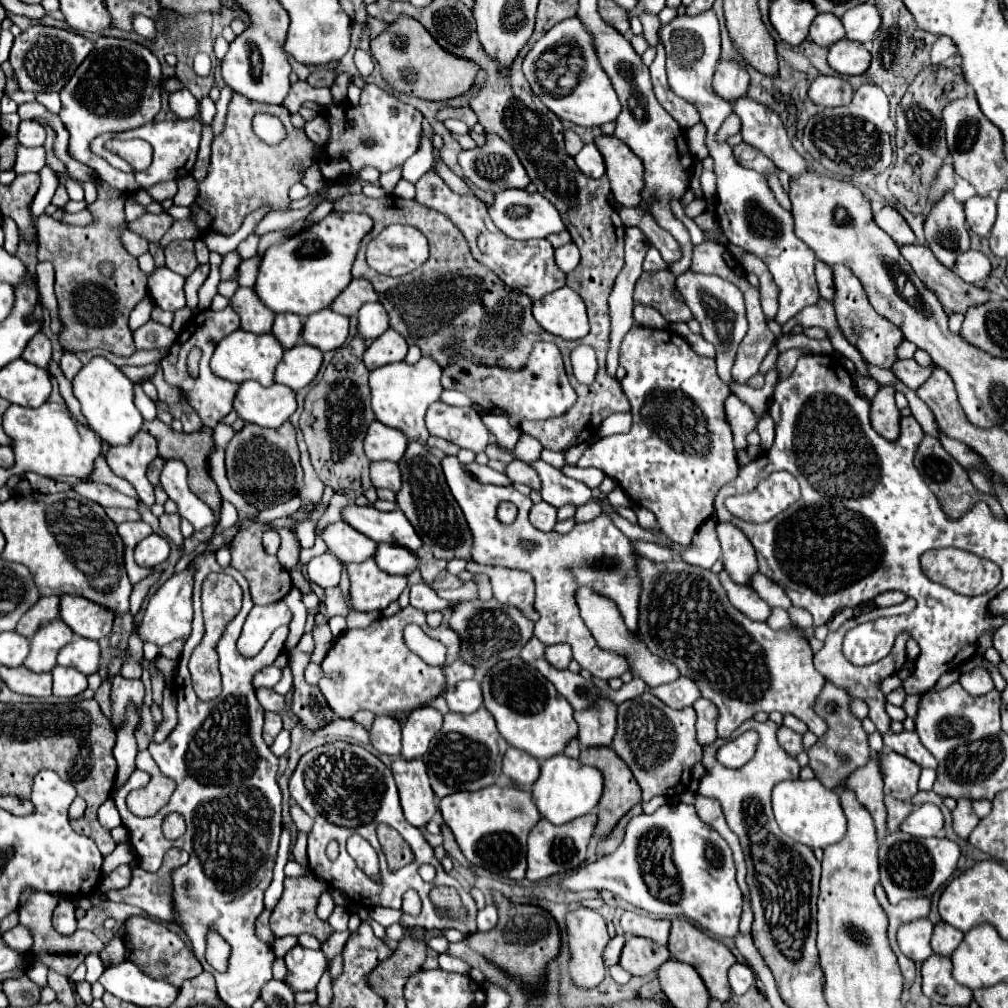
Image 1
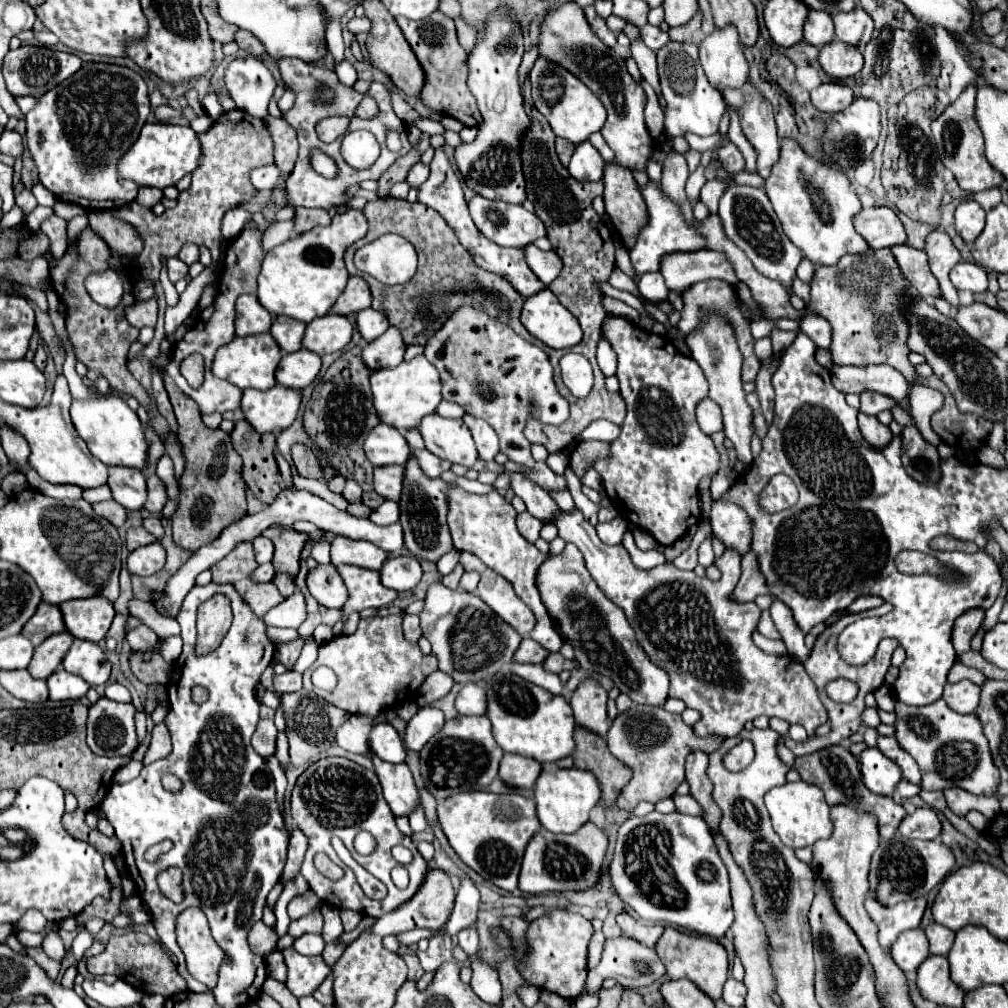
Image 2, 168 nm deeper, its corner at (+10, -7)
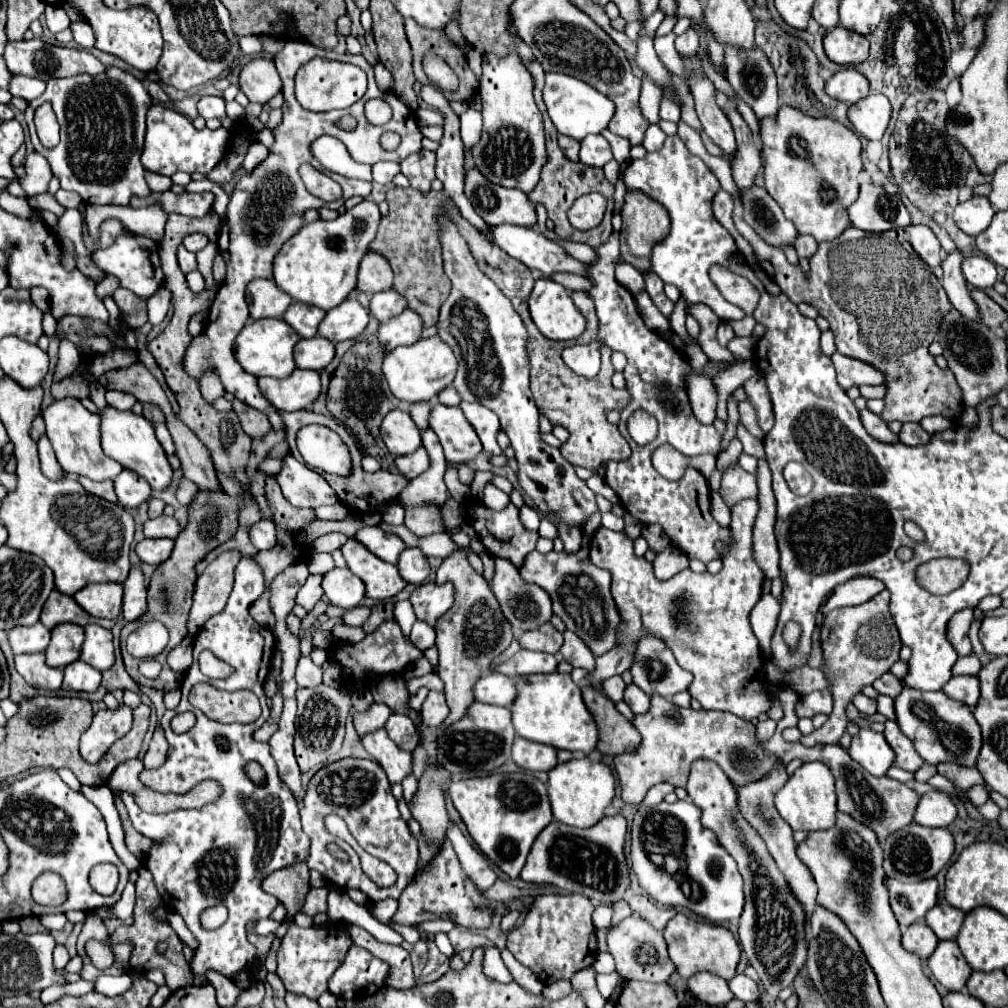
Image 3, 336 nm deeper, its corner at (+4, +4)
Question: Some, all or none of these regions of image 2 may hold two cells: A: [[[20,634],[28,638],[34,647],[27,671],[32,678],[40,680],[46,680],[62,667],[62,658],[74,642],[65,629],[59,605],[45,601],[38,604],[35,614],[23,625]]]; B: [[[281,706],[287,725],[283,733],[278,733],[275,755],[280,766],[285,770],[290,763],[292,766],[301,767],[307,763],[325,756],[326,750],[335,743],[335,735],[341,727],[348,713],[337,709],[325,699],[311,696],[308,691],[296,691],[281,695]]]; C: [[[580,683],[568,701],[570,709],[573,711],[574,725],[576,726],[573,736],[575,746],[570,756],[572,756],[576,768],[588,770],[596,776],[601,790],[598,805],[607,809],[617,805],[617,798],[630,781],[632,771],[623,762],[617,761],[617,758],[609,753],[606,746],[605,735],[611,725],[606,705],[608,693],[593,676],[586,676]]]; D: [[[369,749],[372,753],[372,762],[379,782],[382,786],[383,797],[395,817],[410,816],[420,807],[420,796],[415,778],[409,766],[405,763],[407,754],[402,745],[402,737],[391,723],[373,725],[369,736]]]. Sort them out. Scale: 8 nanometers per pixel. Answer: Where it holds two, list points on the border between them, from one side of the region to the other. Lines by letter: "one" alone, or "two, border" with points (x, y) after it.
A: two, border (65, 631), (58, 631), (49, 635), (34, 647)
B: two, border (283, 732), (287, 741), (287, 753), (290, 762)
C: two, border (576, 727), (584, 728), (589, 732), (604, 737)
D: two, border (372, 755), (376, 754), (390, 763), (403, 761)

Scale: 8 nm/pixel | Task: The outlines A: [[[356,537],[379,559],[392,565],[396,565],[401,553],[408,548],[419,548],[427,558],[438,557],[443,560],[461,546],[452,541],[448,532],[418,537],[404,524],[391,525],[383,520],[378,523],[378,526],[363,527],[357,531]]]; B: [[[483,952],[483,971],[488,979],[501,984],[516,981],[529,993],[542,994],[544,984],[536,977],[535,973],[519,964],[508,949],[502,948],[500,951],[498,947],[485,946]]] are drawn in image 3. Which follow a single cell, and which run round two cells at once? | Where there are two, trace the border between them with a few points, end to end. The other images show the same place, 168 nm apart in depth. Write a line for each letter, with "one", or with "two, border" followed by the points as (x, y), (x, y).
A: two, border (378, 525), (382, 530), (396, 534), (408, 547)
B: two, border (501, 951), (504, 965), (514, 980)

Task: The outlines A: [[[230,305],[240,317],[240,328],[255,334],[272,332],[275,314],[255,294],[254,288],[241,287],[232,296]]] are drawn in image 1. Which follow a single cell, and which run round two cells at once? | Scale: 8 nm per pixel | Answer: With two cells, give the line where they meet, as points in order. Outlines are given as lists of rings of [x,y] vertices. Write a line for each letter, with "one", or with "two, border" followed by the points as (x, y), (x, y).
A: one

